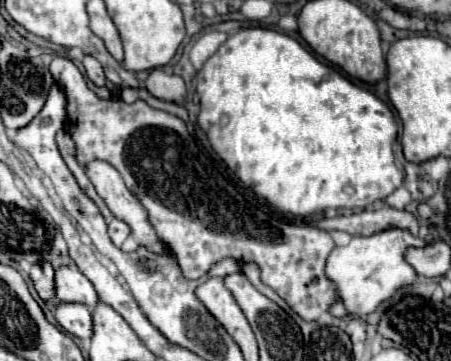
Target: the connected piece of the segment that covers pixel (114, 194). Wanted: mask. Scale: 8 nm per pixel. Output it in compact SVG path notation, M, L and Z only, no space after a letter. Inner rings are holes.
M90 161L86 163L86 175L96 187L98 195L106 201L108 209L114 217L126 221L132 229L132 237L138 245L146 245L154 253L164 251L164 243L158 239L156 231L150 227L146 219L146 211L140 201L128 191L122 181L122 175L106 161Z

